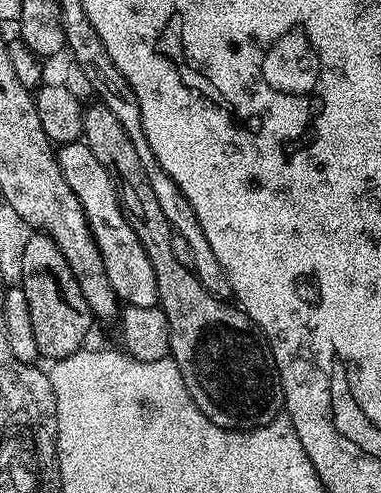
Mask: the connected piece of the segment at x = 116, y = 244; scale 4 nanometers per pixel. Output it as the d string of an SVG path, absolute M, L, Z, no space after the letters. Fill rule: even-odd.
M83 140L68 145L60 145L57 149L61 175L65 175L65 183L73 189L73 195L81 203L85 211L85 219L93 231L93 239L101 251L101 259L105 263L105 275L124 306L153 307L158 305L157 279L153 275L153 263L149 263L149 255L145 255L145 247L133 235L133 227L127 222L123 206L119 204L119 193L115 190L115 181L97 163L93 151Z

